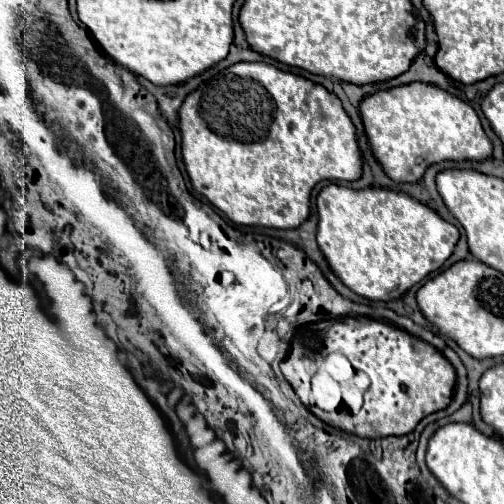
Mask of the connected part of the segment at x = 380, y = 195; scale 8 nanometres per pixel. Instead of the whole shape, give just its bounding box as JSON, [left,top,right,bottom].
[317,184,459,300]

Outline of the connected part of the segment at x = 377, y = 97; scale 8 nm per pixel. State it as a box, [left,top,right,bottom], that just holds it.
[359,82,493,182]

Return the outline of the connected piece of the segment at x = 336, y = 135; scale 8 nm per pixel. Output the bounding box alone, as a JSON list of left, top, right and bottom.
[179,62,363,228]

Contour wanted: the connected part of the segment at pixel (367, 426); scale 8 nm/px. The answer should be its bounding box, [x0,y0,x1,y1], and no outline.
[281,318,455,438]

